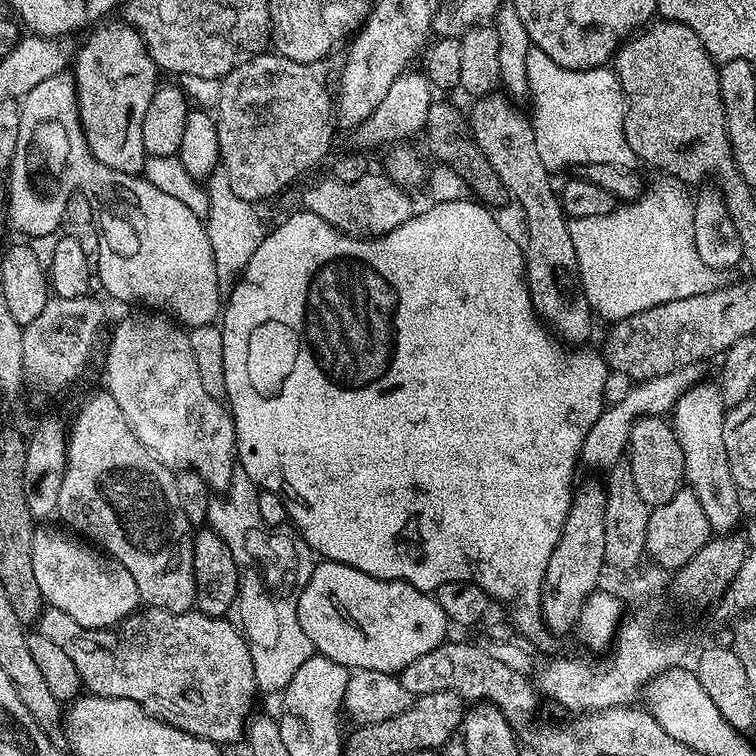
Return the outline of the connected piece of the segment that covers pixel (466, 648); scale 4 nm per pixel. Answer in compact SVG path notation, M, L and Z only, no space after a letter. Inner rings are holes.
M476 642L439 644L430 650L430 654L422 654L422 658L410 662L398 675L402 686L406 686L414 698L431 692L456 692L465 702L489 701L496 704L515 730L526 727L536 712L538 692L533 681L486 654Z

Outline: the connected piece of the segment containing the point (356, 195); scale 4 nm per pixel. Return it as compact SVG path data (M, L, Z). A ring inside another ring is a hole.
M369 172L352 183L338 183L325 178L324 181L304 192L303 207L318 214L323 221L330 222L340 232L357 239L375 239L390 230L397 229L414 215L414 207L405 189L399 188L387 175ZM379 174L379 175L378 175Z

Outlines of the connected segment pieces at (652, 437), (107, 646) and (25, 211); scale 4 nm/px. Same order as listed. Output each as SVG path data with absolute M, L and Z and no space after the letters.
M642 416L632 423L628 430L626 462L634 474L638 494L642 494L642 502L650 506L670 502L670 498L674 498L676 491L685 483L682 446L676 431L664 416Z
M48 606L40 613L38 631L46 638L50 638L50 642L54 642L54 646L60 647L70 657L70 662L74 662L74 666L80 675L81 685L91 695L126 698L130 702L138 702L138 706L145 708L150 715L158 717L162 722L166 722L178 730L189 732L198 738L212 740L221 746L227 746L227 744L234 743L235 740L243 741L245 739L246 725L250 719L250 713L253 711L253 709L251 710L252 699L256 696L256 672L258 676L258 664L254 659L253 652L248 649L248 643L244 640L239 627L233 621L231 624L230 621L231 619L228 618L207 616L195 610L191 612L167 612L166 610L144 606L133 612L131 616L121 620L119 624L112 625L111 628L83 628L78 626L78 622L74 622L74 618L70 618L70 614Z
M65 70L57 73L54 78L46 78L46 82L38 82L38 86L34 86L34 90L30 90L30 94L26 94L19 101L19 106L18 146L14 150L11 166L6 169L6 176L8 176L6 206L8 206L8 220L12 223L13 230L21 232L24 235L21 237L24 238L52 236L55 233L55 228L60 224L60 219L68 212L68 195L71 194L72 188L77 188L84 195L84 200L88 203L89 210L92 211L92 220L96 223L96 248L100 251L100 272L104 276L112 276L112 296L114 299L121 300L124 304L140 304L136 306L143 306L157 314L163 314L188 330L207 324L216 324L222 312L222 299L219 296L214 254L210 248L210 239L207 238L205 221L198 214L194 214L194 210L190 210L190 206L178 202L178 198L170 198L170 194L166 194L166 190L158 190L158 186L145 180L143 175L129 174L122 170L110 170L110 166L102 166L102 162L98 162L98 158L94 158L80 125L75 75L71 71Z

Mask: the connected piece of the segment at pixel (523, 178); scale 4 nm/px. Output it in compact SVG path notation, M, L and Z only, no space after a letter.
M489 94L481 96L475 101L472 108L472 116L467 117L468 127L472 134L472 140L486 154L486 162L494 166L498 178L502 178L502 186L506 186L509 197L520 203L524 211L524 224L528 227L528 241L523 241L524 254L524 280L528 284L528 293L532 299L532 307L536 309L537 316L546 322L547 327L561 341L572 346L580 346L592 332L592 319L594 313L588 300L584 297L584 287L580 285L580 267L574 250L574 242L570 238L569 217L564 215L564 207L560 205L560 197L557 189L552 189L552 180L548 177L550 168L543 164L541 155L535 146L535 130L532 128L531 119L519 116L513 101L504 94Z

